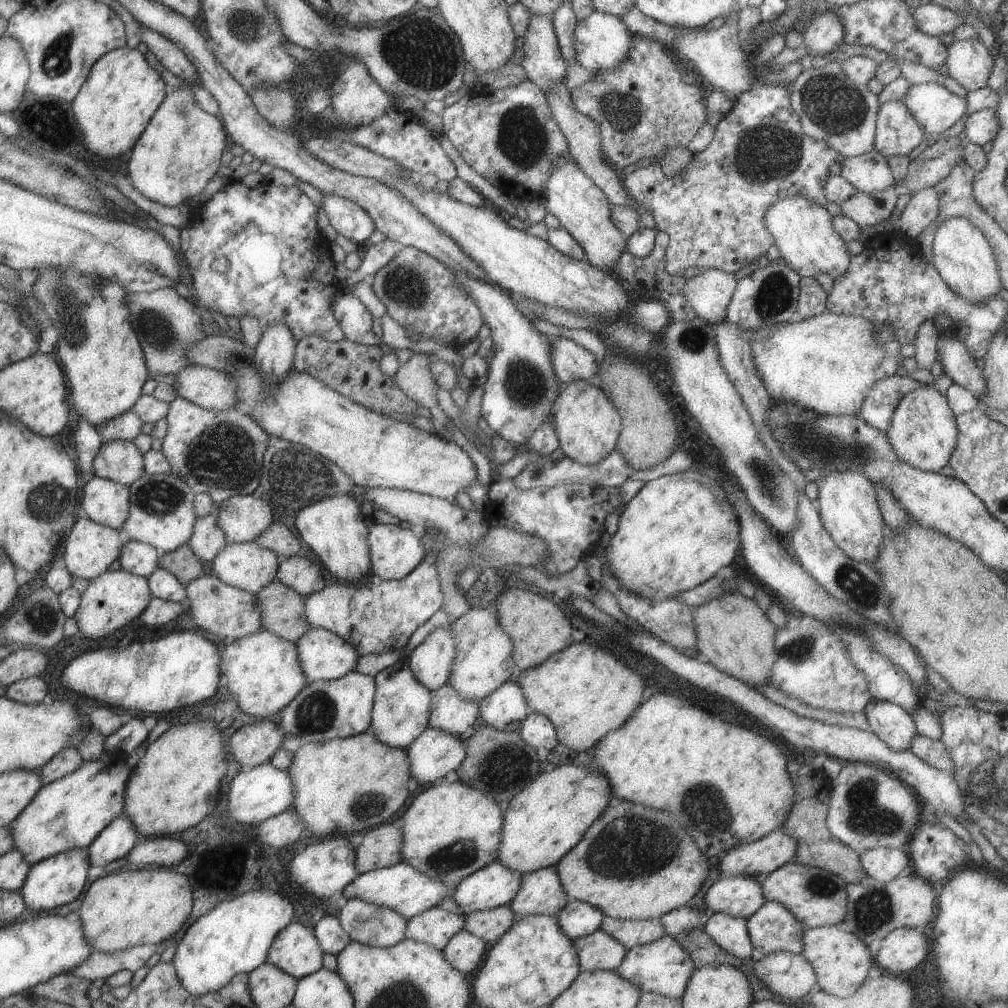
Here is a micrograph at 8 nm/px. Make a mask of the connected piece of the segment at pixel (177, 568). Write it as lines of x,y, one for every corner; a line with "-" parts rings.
188,543
181,544
176,550
161,552
158,559
159,568
170,571
183,585
203,574
202,564

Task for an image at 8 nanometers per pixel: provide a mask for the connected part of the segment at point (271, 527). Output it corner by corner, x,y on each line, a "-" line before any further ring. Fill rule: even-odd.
274,520
262,531
255,541
264,548
274,551
281,563
290,557
298,554
303,543
294,536
282,522
274,522

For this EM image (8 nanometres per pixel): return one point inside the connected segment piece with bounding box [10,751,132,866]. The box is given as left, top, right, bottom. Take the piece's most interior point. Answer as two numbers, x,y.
69,813

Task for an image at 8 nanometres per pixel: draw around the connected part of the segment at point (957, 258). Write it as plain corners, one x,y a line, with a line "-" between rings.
950,217
934,230
932,260
946,284
958,296
972,304
999,297
998,292
1004,288
989,240
967,218

